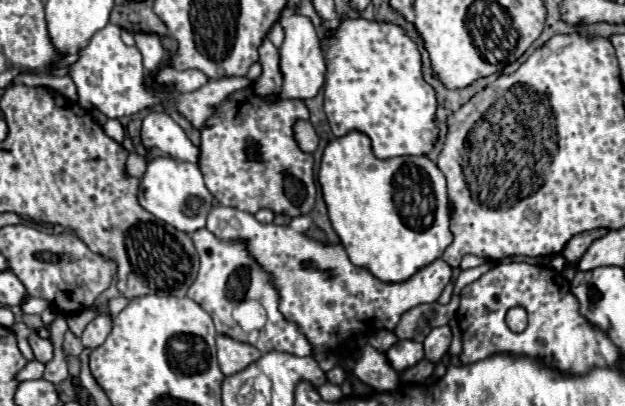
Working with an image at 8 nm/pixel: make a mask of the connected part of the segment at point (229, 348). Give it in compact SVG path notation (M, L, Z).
M218 335L216 349L218 349L218 363L224 375L232 375L246 369L252 361L256 361L262 355L256 347L234 341L228 335Z

